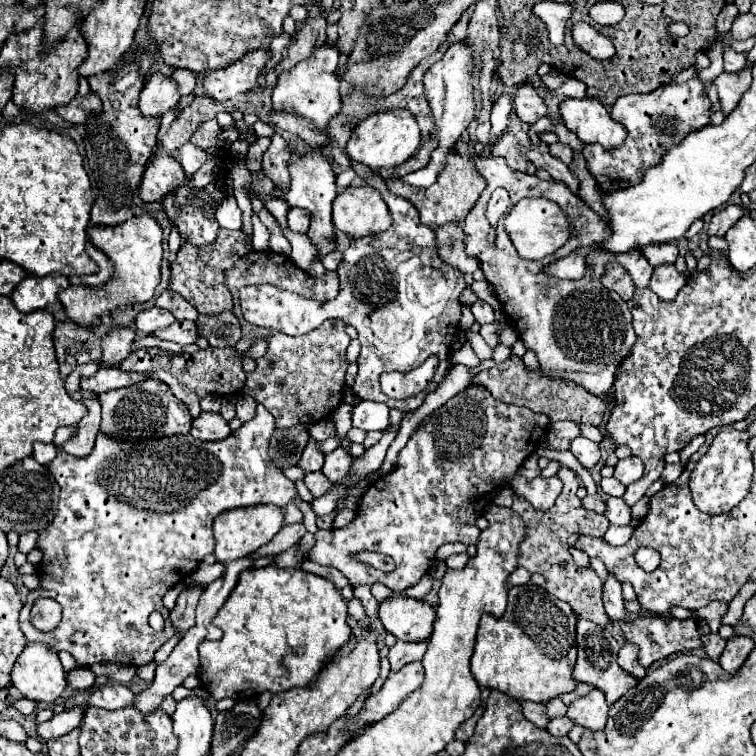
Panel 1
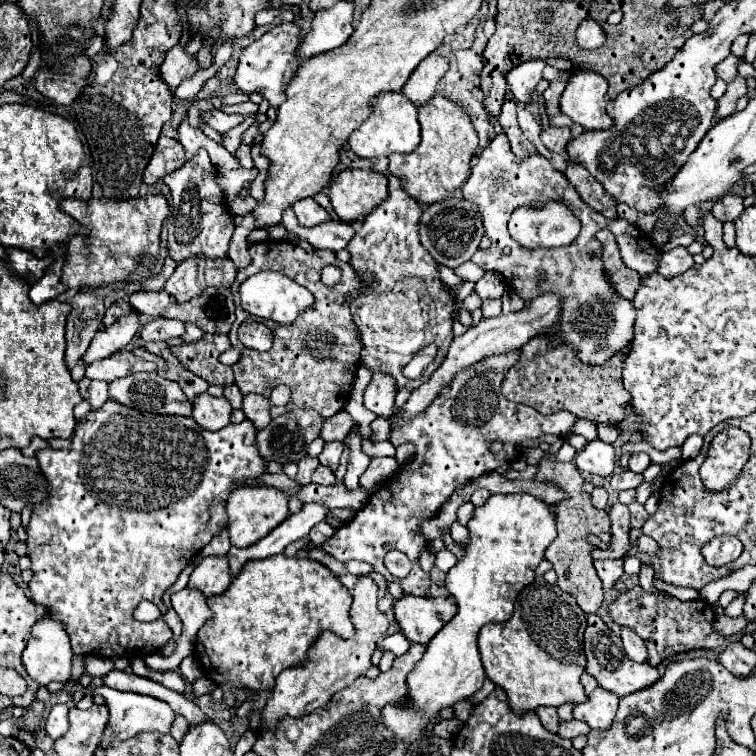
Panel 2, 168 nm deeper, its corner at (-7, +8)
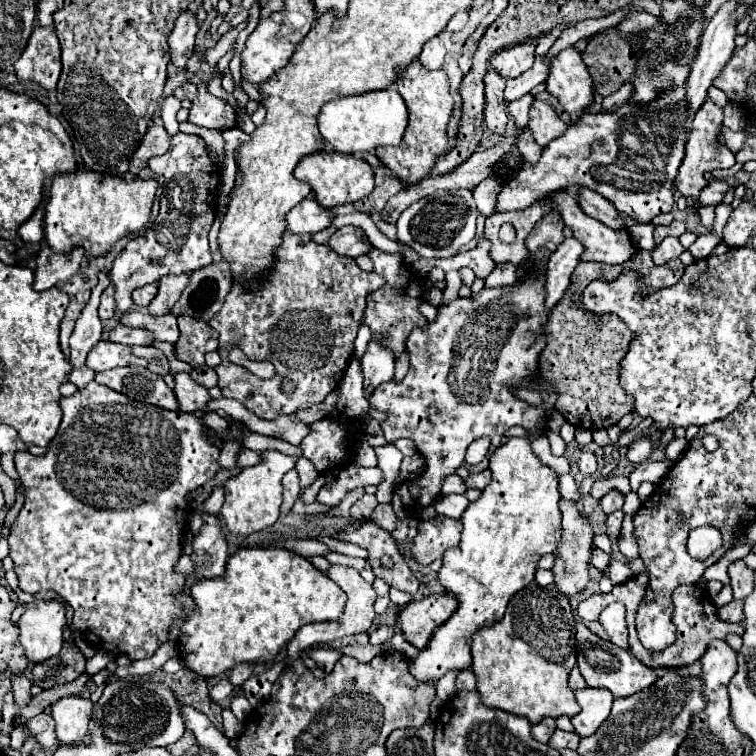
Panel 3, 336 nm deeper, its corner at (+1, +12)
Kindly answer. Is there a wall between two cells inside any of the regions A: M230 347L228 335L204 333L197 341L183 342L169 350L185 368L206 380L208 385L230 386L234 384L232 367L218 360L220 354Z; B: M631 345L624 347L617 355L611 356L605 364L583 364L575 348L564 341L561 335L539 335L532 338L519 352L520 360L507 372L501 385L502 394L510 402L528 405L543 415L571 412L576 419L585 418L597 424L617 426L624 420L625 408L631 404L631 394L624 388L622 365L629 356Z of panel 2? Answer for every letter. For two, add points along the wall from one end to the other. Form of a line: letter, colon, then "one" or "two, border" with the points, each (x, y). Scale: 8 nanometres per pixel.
A: one
B: one

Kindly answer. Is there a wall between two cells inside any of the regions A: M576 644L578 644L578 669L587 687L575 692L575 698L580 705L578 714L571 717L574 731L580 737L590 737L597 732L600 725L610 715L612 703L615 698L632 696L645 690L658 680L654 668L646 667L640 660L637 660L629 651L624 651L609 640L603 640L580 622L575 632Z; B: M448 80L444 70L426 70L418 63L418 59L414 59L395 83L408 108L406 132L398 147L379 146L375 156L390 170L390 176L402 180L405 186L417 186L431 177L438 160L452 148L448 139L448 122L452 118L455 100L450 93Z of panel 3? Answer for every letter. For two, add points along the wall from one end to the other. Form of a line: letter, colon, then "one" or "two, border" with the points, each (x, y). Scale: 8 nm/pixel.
A: two, border (587, 687), (605, 687), (615, 697)
B: one

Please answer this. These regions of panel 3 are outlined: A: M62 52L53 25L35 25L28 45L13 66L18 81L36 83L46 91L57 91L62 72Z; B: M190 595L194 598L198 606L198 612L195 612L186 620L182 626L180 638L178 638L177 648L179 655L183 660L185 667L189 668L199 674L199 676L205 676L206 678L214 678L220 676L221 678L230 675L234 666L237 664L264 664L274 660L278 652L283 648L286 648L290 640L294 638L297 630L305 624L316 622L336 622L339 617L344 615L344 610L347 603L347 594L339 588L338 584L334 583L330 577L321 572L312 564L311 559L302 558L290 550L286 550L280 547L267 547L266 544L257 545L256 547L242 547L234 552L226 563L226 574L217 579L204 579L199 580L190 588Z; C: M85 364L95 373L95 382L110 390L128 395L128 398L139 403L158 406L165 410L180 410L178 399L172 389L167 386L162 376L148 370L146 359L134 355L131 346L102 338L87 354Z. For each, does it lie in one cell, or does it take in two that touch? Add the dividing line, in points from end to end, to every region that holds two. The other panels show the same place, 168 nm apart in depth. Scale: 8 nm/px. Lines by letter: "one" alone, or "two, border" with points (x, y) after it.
A: one
B: one
C: two, border (146, 367), (123, 365), (95, 373)

